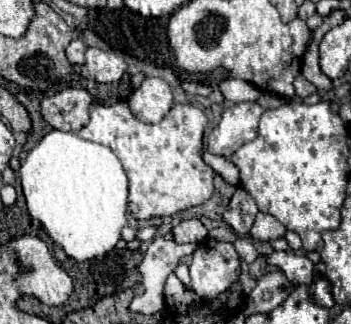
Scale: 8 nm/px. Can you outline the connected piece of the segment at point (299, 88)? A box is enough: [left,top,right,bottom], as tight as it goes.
[293,74,316,98]

